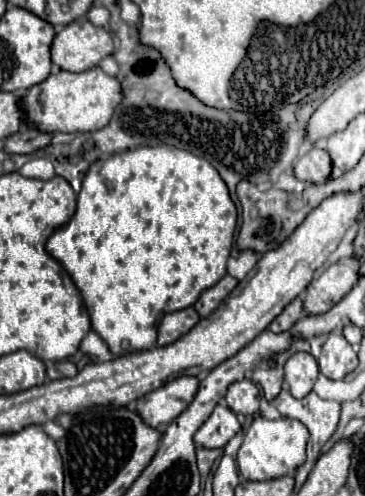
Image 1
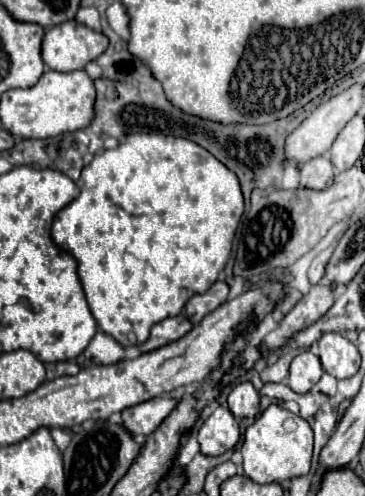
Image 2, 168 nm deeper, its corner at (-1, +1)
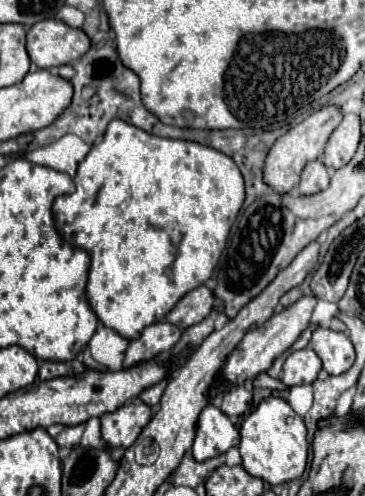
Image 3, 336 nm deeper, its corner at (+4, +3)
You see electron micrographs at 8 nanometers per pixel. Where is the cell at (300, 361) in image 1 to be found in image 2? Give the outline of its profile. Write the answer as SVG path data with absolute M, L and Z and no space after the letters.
M304 351L304 353L296 355L290 365L288 387L296 393L308 393L318 383L322 373L324 373L324 369L322 369L320 359L314 353Z

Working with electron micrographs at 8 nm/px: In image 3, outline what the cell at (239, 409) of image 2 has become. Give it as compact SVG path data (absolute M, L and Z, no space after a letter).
M237 385L237 387L231 387L223 399L221 399L221 411L229 417L237 417L237 415L243 415L249 411L251 407L251 391L247 391L243 385Z

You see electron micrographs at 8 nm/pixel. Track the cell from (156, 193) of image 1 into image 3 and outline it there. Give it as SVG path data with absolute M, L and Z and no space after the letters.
M113 119L105 131L105 137L101 143L93 145L93 149L89 151L89 155L79 163L77 167L77 175L75 175L75 193L71 195L61 195L55 199L53 203L53 217L55 217L55 227L59 231L59 235L63 239L67 239L69 243L85 249L89 253L89 259L91 259L91 265L89 265L89 277L87 277L87 299L89 299L89 305L91 309L95 311L95 305L97 305L97 317L99 321L117 331L119 335L123 335L125 339L133 341L133 339L139 339L141 331L151 325L151 323L157 323L157 321L163 321L165 315L171 311L171 307L191 289L203 285L219 257L221 257L221 251L225 249L225 243L227 243L227 237L233 221L237 219L237 213L243 205L243 199L245 199L245 187L243 187L243 177L237 169L237 165L233 163L233 159L229 159L227 155L223 155L221 151L215 151L211 147L205 147L201 143L195 143L195 141L183 141L183 139L163 139L163 137L155 137L155 135L149 135L145 133L143 129L139 127L133 127L121 119Z

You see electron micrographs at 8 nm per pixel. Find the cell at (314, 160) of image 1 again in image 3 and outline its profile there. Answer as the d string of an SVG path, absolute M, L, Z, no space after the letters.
M309 161L301 173L301 183L297 187L299 195L311 195L319 193L329 187L329 173L327 167L321 161Z

